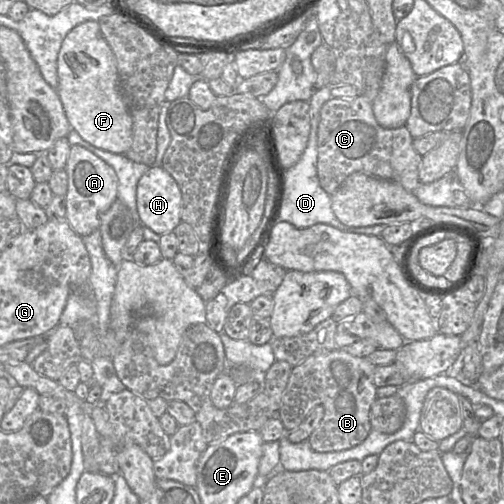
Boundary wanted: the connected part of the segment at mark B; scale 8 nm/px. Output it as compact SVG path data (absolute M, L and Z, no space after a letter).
M347 349L314 353L293 367L278 410L286 431L295 430L318 405L324 407L324 417L311 433L309 443L317 452L342 451L361 444L372 430L370 410L376 395L374 365L367 357L351 355Z

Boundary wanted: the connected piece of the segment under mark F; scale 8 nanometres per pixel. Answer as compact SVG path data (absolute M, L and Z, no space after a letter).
M97 21L83 22L66 35L58 54L57 75L57 93L72 129L96 148L125 154L132 145L133 121L120 90L115 55Z

